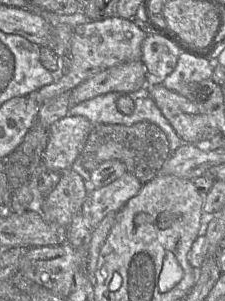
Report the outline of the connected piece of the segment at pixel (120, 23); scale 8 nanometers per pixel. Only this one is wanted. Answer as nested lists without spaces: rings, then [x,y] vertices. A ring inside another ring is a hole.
[[[118,16],[103,20],[90,21],[72,29],[70,40],[70,68],[67,73],[54,82],[36,91],[37,101],[42,105],[51,98],[65,92],[71,92],[89,77],[103,70],[133,61],[140,61],[142,57],[142,43],[147,34],[140,30],[132,20]]]

